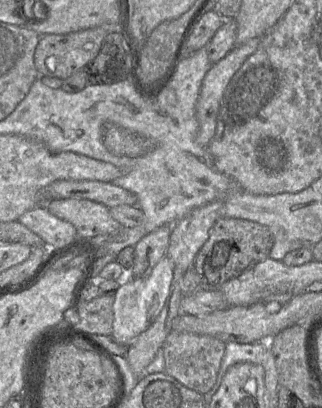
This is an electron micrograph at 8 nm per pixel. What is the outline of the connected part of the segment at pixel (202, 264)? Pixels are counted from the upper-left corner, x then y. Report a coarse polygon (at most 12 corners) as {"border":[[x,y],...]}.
{"border":[[220,217],[193,261],[202,288],[269,258],[274,237]]}

